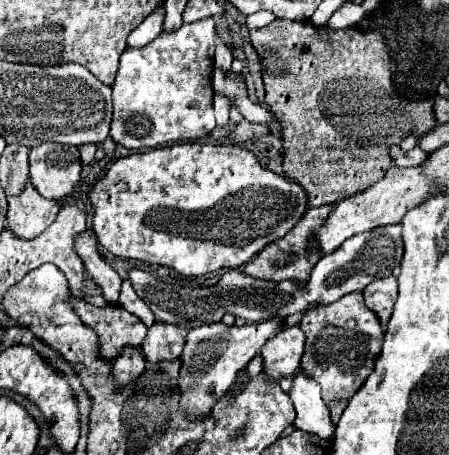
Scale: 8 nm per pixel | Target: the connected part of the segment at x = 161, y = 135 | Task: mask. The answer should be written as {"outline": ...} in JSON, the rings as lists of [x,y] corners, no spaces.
{"outline":[[[200,19],[194,23],[182,23],[178,29],[166,33],[162,31],[154,43],[140,49],[124,49],[120,57],[120,69],[116,81],[112,85],[112,101],[114,101],[114,117],[110,137],[124,145],[126,149],[146,151],[164,143],[180,143],[180,141],[196,141],[212,133],[216,127],[212,97],[214,89],[210,83],[210,75],[214,71],[214,19]]]}

